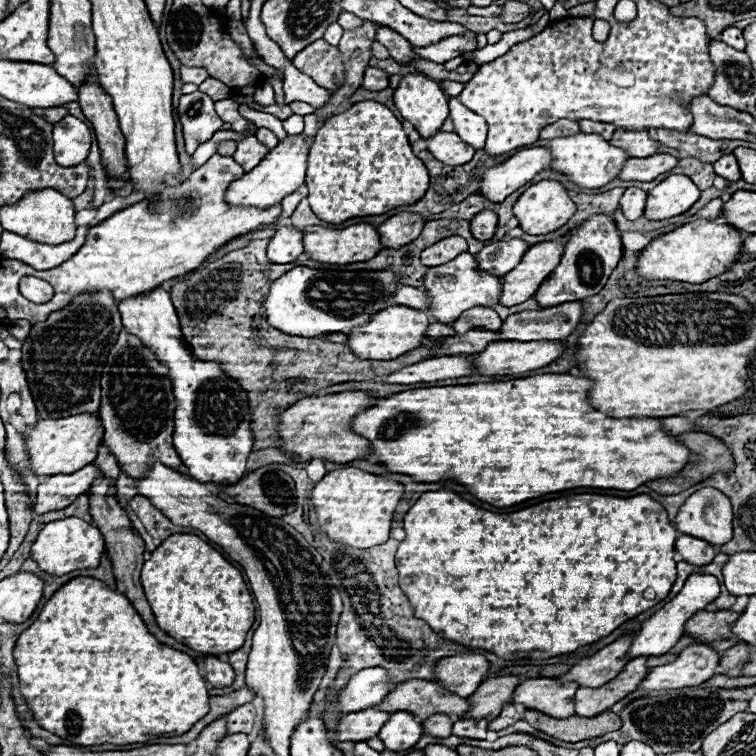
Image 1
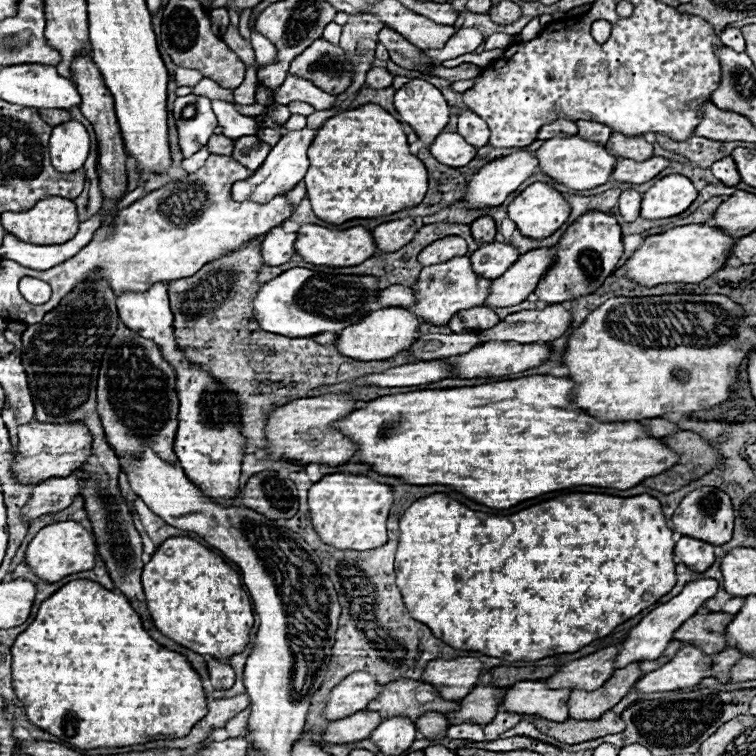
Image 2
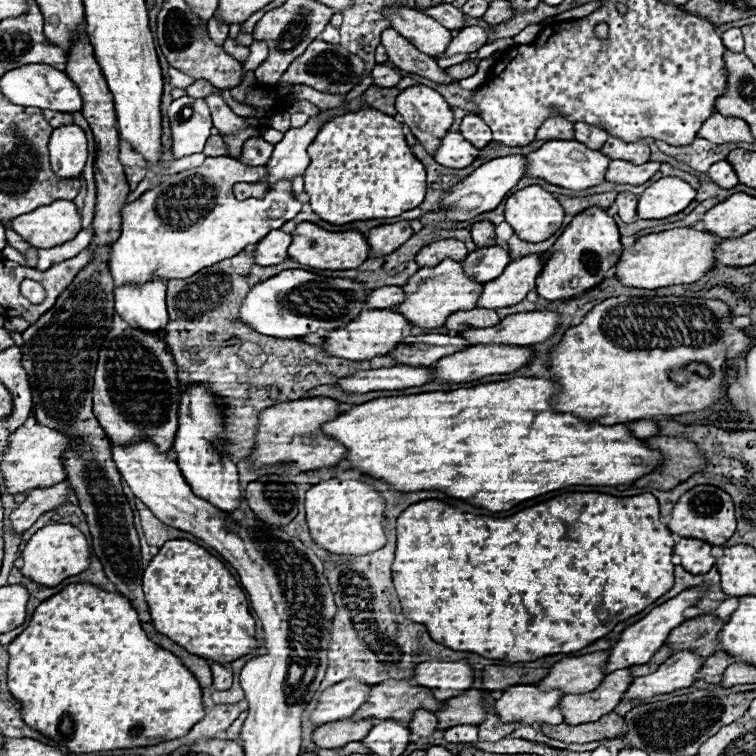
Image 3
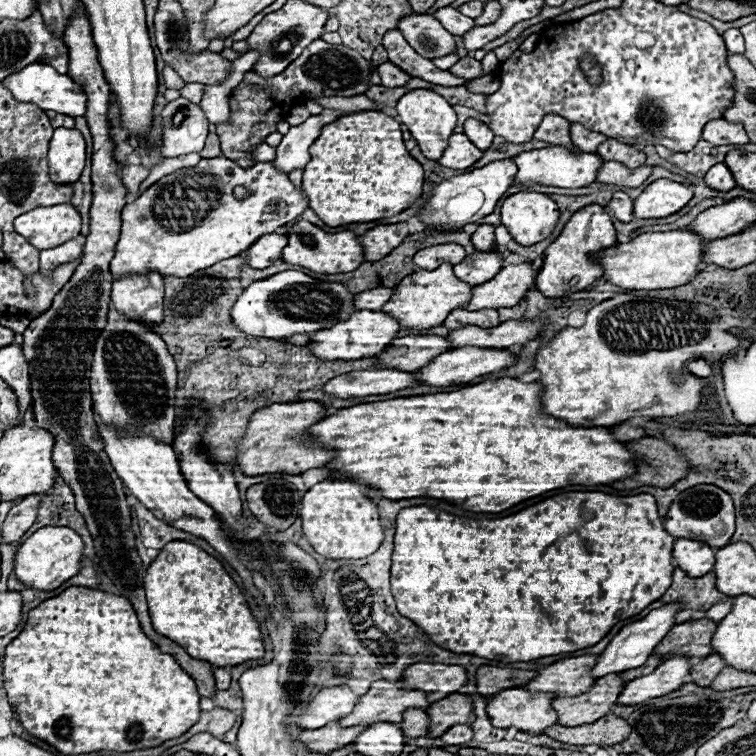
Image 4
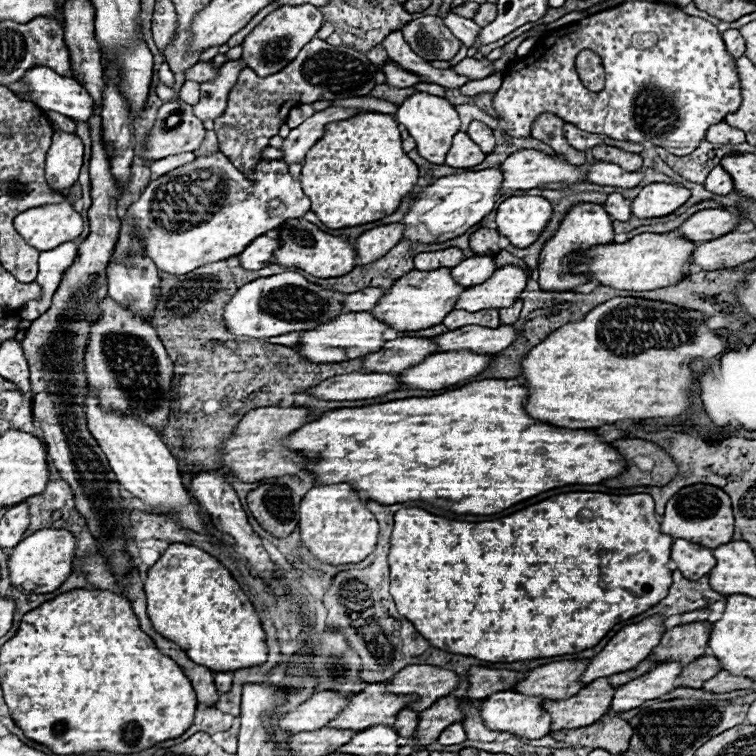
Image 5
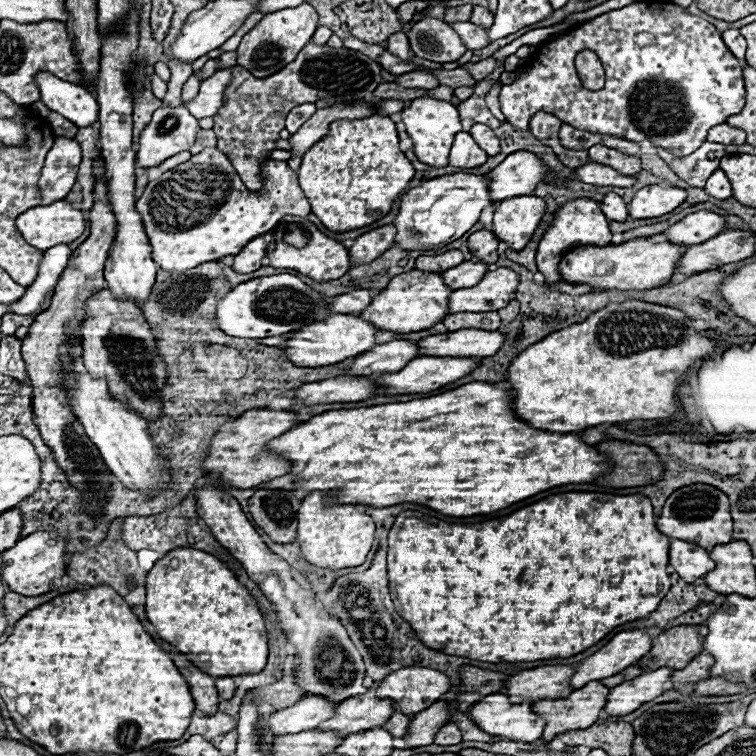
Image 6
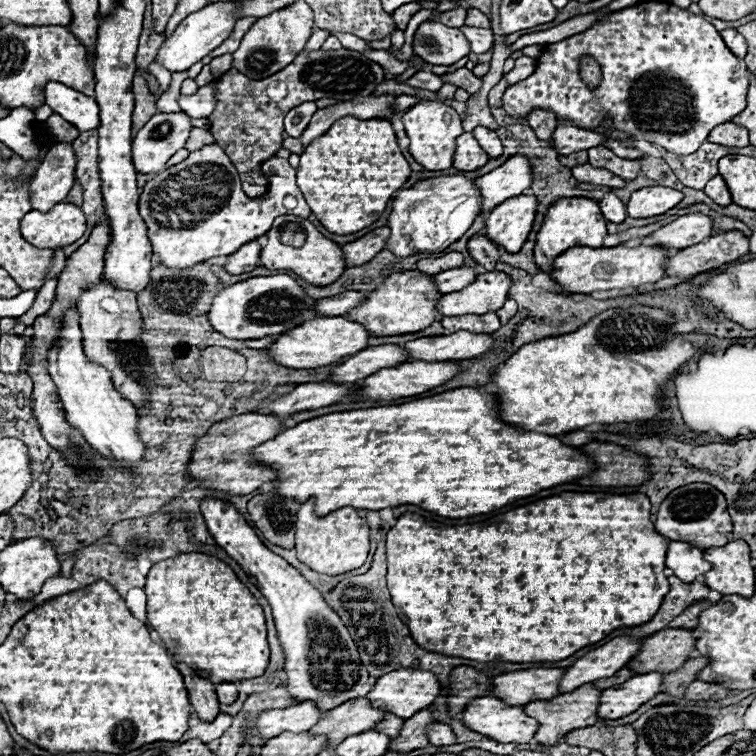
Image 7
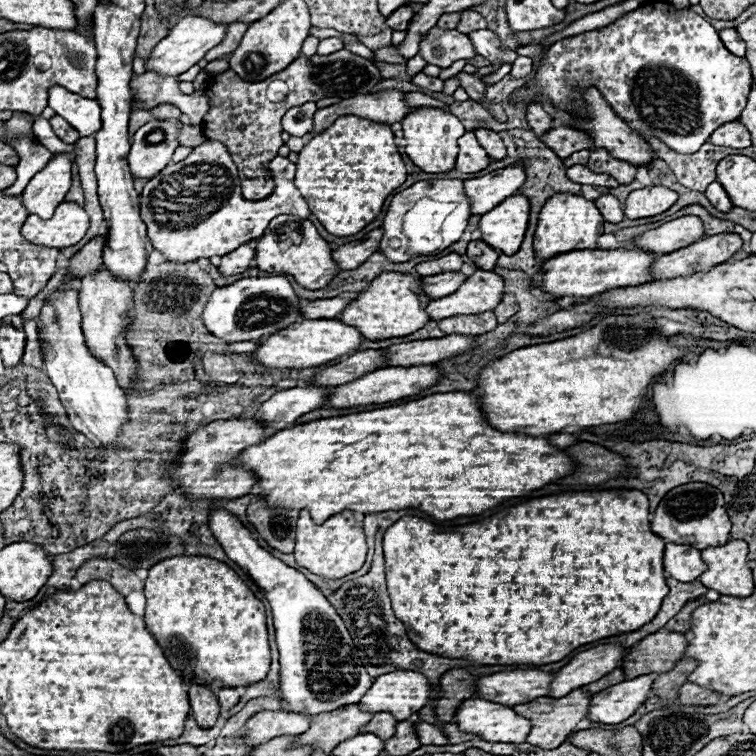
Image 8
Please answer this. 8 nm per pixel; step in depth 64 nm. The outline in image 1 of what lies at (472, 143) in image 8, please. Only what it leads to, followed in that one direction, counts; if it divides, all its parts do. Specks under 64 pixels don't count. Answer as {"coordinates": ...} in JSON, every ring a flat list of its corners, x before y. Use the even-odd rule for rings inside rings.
{"coordinates":[[436,132,426,140,428,150,434,154,436,160,448,166,462,166,474,156,474,148,462,142,454,132]]}

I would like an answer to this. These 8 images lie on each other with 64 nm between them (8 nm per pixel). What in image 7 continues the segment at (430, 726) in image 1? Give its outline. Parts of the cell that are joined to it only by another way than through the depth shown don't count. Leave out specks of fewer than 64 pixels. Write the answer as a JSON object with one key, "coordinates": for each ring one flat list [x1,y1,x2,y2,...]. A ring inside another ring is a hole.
{"coordinates":[[386,714,384,720,382,720,380,724,376,724,374,728,380,728,380,732,388,732,388,736,394,738,394,736,400,734,402,724,404,724,404,720,402,720,400,716,396,716,396,714]]}

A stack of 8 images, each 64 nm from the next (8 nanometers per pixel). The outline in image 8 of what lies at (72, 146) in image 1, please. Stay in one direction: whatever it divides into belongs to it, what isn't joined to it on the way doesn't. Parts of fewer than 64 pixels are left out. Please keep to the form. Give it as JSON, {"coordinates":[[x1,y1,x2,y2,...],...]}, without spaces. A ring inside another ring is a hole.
{"coordinates":[[54,154,50,162,34,174,28,182,24,196,24,206,28,212,36,212,38,216,52,216,56,204,64,202,66,192,72,184,72,160,70,154]]}

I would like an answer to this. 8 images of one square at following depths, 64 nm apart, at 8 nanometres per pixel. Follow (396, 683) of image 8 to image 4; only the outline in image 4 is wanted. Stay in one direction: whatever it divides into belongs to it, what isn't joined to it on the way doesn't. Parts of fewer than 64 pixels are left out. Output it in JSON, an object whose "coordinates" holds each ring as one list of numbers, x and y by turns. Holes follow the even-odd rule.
{"coordinates":[[418,662,404,672,404,678,398,684,400,688,424,690,430,702,438,702,466,686,468,674,460,664]]}

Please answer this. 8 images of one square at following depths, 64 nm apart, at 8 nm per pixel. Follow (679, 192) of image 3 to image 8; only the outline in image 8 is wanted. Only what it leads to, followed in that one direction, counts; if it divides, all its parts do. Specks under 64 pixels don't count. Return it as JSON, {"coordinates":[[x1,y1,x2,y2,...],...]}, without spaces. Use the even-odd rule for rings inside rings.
{"coordinates":[[646,186,646,188,630,192,630,196,624,204,624,214,630,220,650,218,650,216,666,212,670,206,676,204,678,198,680,198,680,194,670,188]]}

